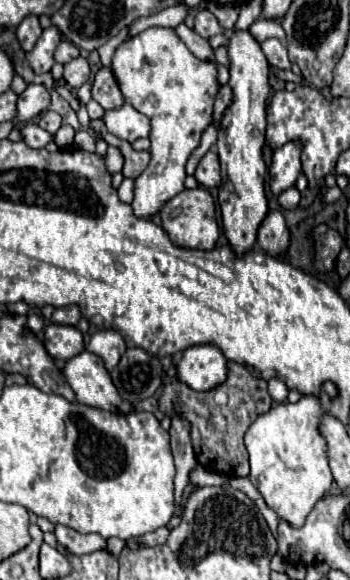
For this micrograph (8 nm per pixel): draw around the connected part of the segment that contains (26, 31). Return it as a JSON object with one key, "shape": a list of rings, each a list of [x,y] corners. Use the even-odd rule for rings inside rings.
{"shape":[[[27,16],[17,26],[17,38],[19,38],[19,42],[21,42],[21,46],[23,46],[25,52],[31,52],[33,50],[37,38],[41,36],[41,30],[43,28],[39,26],[39,18],[37,16]]]}

